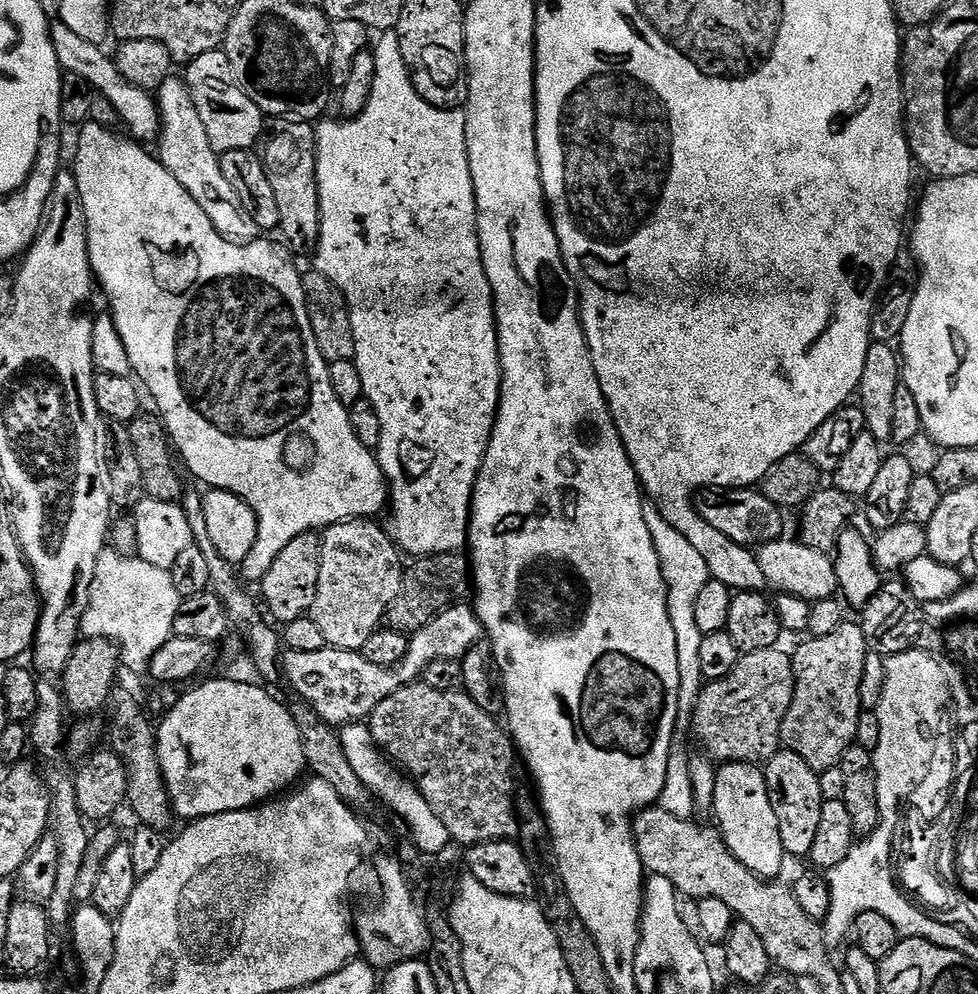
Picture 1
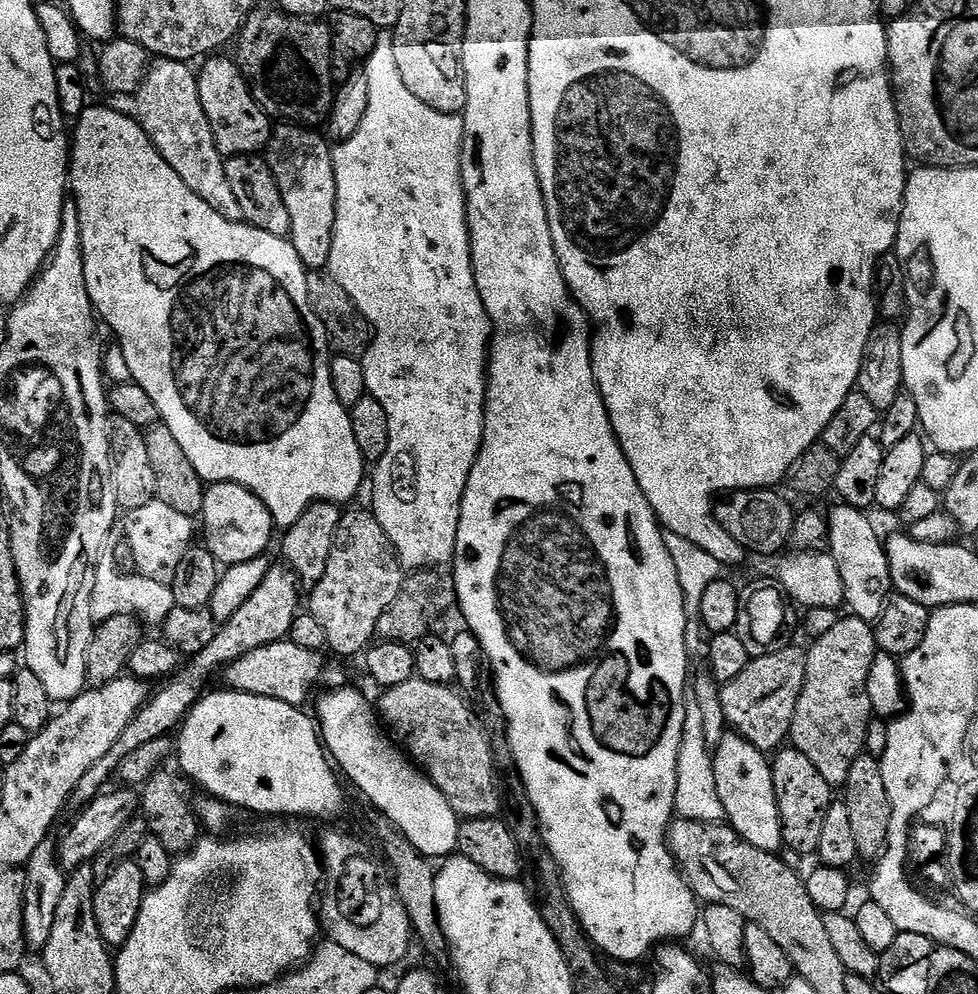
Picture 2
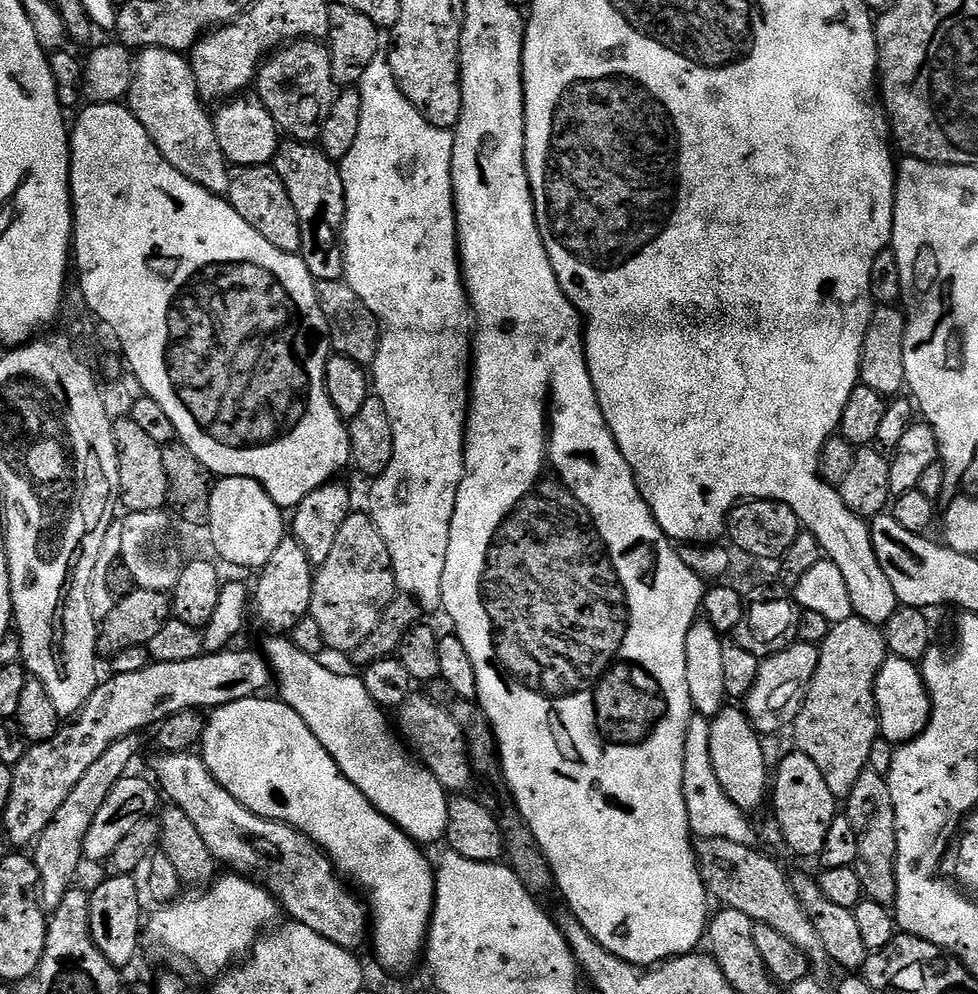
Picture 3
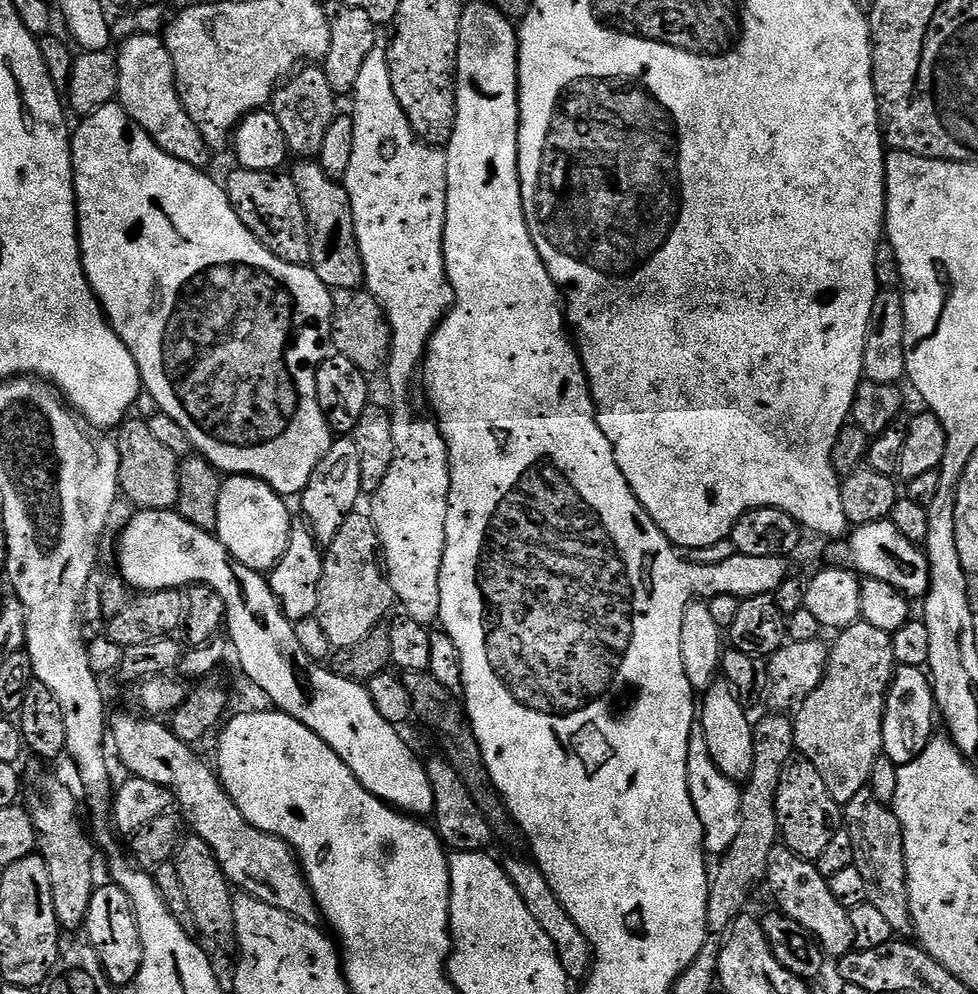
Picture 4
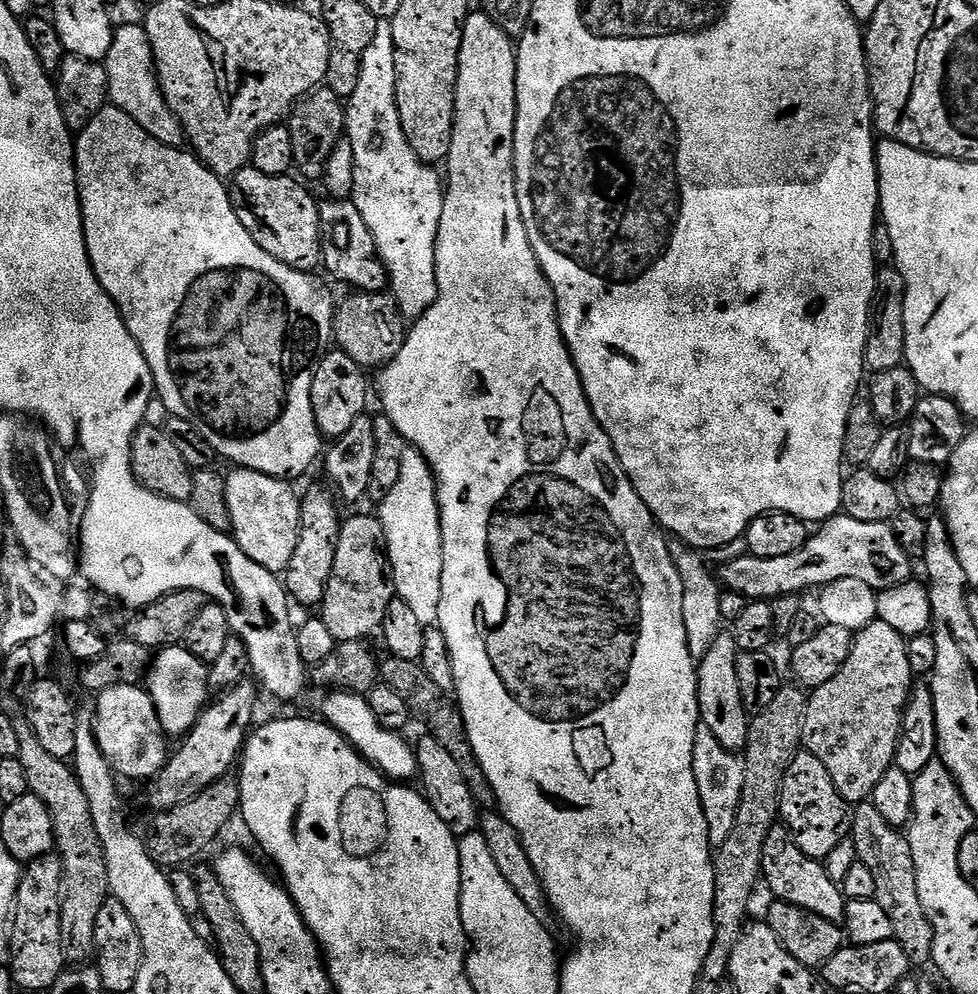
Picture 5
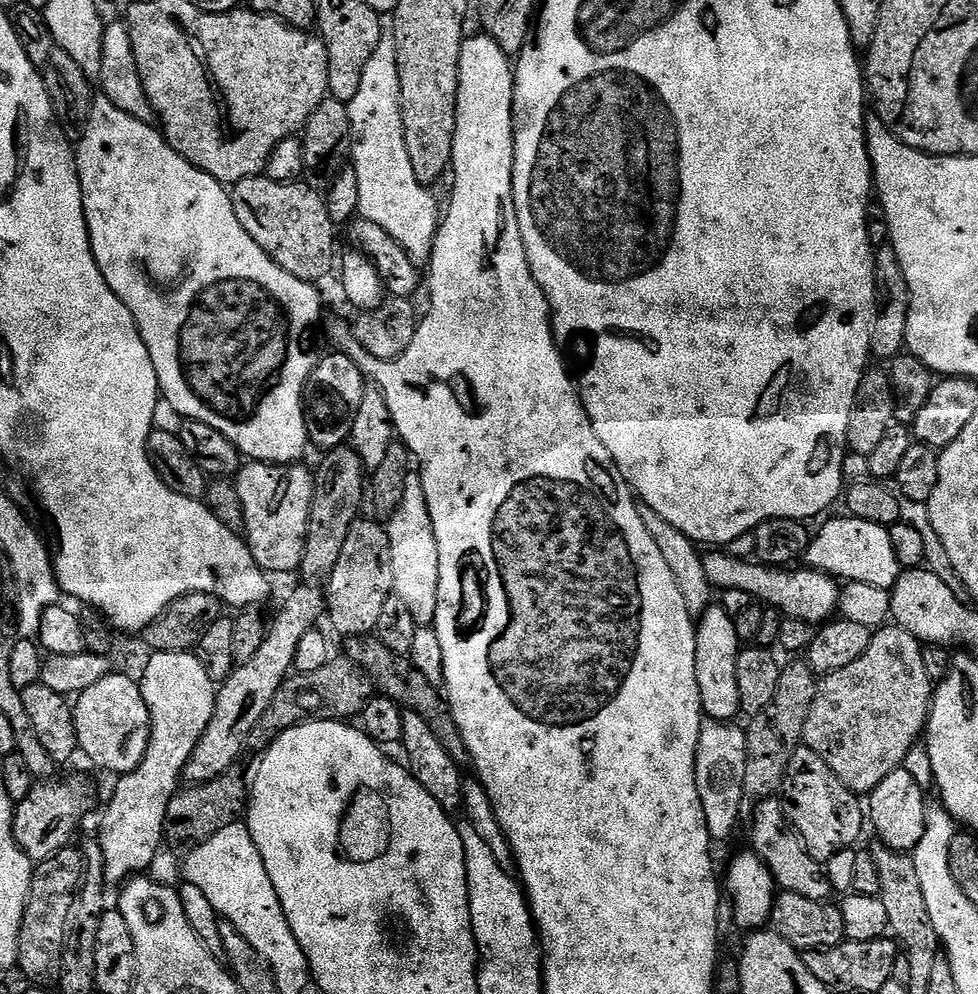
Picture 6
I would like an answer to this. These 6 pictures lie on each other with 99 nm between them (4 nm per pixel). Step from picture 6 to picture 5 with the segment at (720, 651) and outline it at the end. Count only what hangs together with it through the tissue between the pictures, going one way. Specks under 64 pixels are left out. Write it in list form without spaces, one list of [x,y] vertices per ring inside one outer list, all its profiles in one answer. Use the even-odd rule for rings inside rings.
[[[731,634],[714,638],[710,650],[698,662],[696,669],[696,693],[700,707],[700,722],[710,729],[710,734],[722,742],[731,752],[739,753],[747,746],[750,713],[742,706],[742,690],[738,690],[736,658],[738,649]]]

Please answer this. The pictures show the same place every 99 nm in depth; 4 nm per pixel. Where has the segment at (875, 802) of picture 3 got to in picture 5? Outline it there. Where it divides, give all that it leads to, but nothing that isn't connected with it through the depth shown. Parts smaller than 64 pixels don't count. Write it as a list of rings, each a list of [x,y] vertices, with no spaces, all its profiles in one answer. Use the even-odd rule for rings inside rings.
[[[865,802],[855,805],[850,838],[856,847],[856,859],[869,868],[870,874],[874,874],[875,899],[890,918],[892,939],[902,946],[909,965],[927,965],[932,959],[934,930],[918,899],[918,874],[914,870],[914,854],[907,835],[901,829],[890,826],[872,803]]]

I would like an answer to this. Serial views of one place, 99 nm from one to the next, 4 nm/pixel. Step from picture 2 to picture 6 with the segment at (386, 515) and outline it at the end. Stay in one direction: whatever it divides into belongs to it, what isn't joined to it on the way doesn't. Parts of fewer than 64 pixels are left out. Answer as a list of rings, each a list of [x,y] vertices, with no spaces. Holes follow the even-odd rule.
[[[391,22],[384,24],[382,38],[378,42],[378,50],[366,62],[366,70],[362,70],[362,86],[358,86],[358,94],[348,105],[350,126],[352,127],[352,150],[350,167],[358,174],[359,215],[365,220],[374,222],[404,247],[404,252],[417,265],[427,265],[432,259],[432,242],[436,239],[436,229],[442,219],[441,209],[436,209],[436,200],[429,189],[414,174],[414,166],[410,162],[410,153],[406,151],[406,138],[400,113],[400,79],[398,78],[398,62],[396,61],[396,39]],[[409,475],[406,490],[402,490],[402,502],[398,502],[398,510],[387,521],[386,527],[390,554],[394,558],[393,593],[406,602],[416,624],[435,625],[438,610],[438,542],[434,538],[434,526],[430,522],[430,510],[426,506],[426,494],[419,475]]]

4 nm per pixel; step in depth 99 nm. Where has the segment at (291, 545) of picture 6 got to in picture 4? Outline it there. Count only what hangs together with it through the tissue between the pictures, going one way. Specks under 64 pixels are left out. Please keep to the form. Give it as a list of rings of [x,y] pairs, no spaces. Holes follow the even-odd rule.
[[[229,475],[220,485],[214,534],[242,566],[250,566],[250,570],[261,574],[271,573],[282,554],[286,554],[294,523],[294,517],[284,504],[287,504],[285,497],[278,495],[266,482],[252,476]]]

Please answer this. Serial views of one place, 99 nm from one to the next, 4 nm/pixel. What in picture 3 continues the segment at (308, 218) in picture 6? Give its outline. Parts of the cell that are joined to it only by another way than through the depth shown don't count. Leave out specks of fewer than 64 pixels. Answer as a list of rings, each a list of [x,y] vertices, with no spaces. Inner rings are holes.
[[[275,167],[237,168],[228,173],[230,186],[226,193],[229,204],[270,242],[270,246],[278,246],[283,252],[299,253],[302,246],[302,226],[298,226],[298,214],[294,211],[294,202],[290,202],[290,194],[286,194],[286,186],[282,186],[282,178],[278,178]]]

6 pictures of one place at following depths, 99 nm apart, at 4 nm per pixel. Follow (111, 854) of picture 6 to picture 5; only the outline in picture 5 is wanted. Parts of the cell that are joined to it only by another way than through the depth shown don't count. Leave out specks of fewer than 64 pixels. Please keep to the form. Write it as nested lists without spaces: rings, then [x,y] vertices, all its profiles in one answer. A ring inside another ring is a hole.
[[[182,646],[161,648],[155,653],[154,663],[148,670],[146,691],[152,695],[164,735],[169,738],[183,738],[195,726],[196,719],[209,701],[208,669]]]

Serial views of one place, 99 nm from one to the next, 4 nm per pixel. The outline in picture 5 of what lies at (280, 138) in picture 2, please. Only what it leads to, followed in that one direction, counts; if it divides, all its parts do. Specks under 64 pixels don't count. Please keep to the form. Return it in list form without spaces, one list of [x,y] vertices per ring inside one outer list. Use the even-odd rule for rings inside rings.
[[[328,198],[325,201],[320,204],[323,271],[337,276],[356,292],[384,292],[389,287],[388,268],[378,254],[378,246],[374,242],[374,234],[370,234],[370,226],[366,226],[362,214],[358,214],[358,206],[354,206],[351,200]]]

